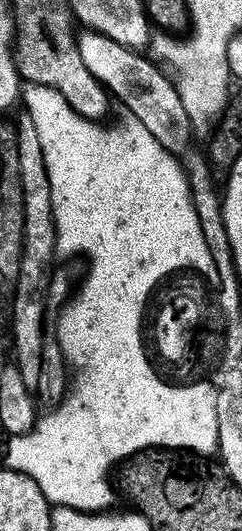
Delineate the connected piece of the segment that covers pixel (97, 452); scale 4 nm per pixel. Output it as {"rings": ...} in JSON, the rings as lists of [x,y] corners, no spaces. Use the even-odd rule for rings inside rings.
{"rings":[[[33,86],[31,92],[33,94],[26,93],[23,98],[23,106],[26,111],[31,113],[34,118],[34,122],[37,125],[39,132],[39,141],[42,145],[42,151],[45,153],[45,164],[46,172],[49,174],[50,178],[50,192],[51,192],[51,204],[53,205],[53,219],[56,222],[56,232],[57,232],[57,247],[56,249],[66,254],[69,258],[85,258],[85,262],[89,265],[89,271],[85,274],[85,279],[81,282],[81,287],[74,289],[72,291],[71,297],[60,307],[61,315],[57,318],[57,338],[61,341],[61,348],[59,348],[59,354],[62,359],[66,362],[69,361],[69,366],[74,370],[73,374],[73,387],[69,390],[69,395],[61,402],[61,407],[58,410],[53,410],[50,412],[47,418],[43,416],[36,419],[35,429],[24,435],[23,442],[25,446],[34,454],[35,457],[41,461],[41,466],[28,467],[28,474],[33,478],[40,481],[41,491],[43,496],[46,498],[50,504],[53,506],[70,506],[76,510],[87,510],[87,511],[100,511],[105,512],[110,509],[109,506],[113,502],[113,496],[115,497],[114,487],[111,485],[105,477],[110,474],[111,471],[120,463],[122,460],[134,455],[139,450],[146,450],[149,446],[171,446],[174,448],[180,448],[182,450],[194,450],[195,452],[207,452],[210,456],[216,455],[218,453],[218,436],[219,436],[219,424],[216,422],[216,394],[217,389],[214,383],[210,381],[211,371],[214,369],[215,363],[218,361],[219,355],[224,348],[225,340],[225,320],[224,314],[220,308],[219,302],[219,276],[216,274],[215,262],[211,258],[211,253],[209,253],[207,248],[207,243],[203,238],[203,229],[200,228],[199,216],[196,215],[195,208],[192,206],[192,192],[189,191],[188,176],[185,174],[185,169],[181,162],[178,161],[174,155],[169,154],[160,146],[159,142],[155,140],[151,133],[139,122],[137,118],[132,116],[125,116],[118,126],[101,126],[105,124],[94,124],[88,118],[82,118],[79,112],[69,109],[67,100],[60,97],[56,90],[51,89],[49,86]]]}

